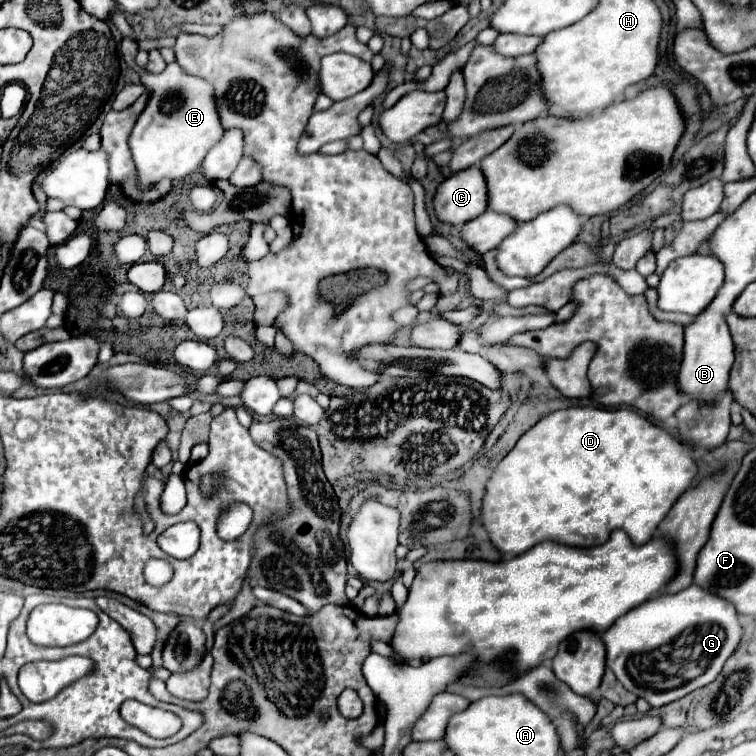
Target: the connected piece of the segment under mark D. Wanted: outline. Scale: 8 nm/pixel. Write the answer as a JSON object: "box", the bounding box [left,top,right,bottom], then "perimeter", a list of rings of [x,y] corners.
{"box":[480,408,696,556],"perimeter":[[[566,408],[552,412],[516,442],[496,470],[486,484],[480,518],[492,546],[502,554],[514,556],[544,540],[576,548],[600,546],[616,528],[626,530],[636,544],[644,544],[652,538],[678,494],[696,476],[694,458],[666,430],[628,408]]]}

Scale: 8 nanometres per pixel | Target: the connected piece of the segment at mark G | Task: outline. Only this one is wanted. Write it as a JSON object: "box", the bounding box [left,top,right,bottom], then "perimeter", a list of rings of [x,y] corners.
{"box":[600,584,742,708],"perimeter":[[[692,584],[676,594],[654,596],[644,604],[628,610],[612,624],[610,630],[600,636],[600,640],[606,646],[606,666],[614,672],[618,682],[630,692],[636,692],[636,696],[650,702],[650,706],[658,708],[710,684],[722,672],[724,662],[740,644],[742,626],[738,622],[736,608],[728,600]]]}

